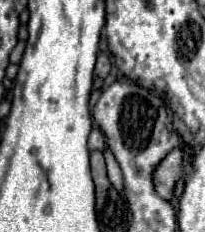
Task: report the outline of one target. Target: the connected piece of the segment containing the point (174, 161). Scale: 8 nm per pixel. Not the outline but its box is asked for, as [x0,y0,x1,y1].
[155,148,183,200]

